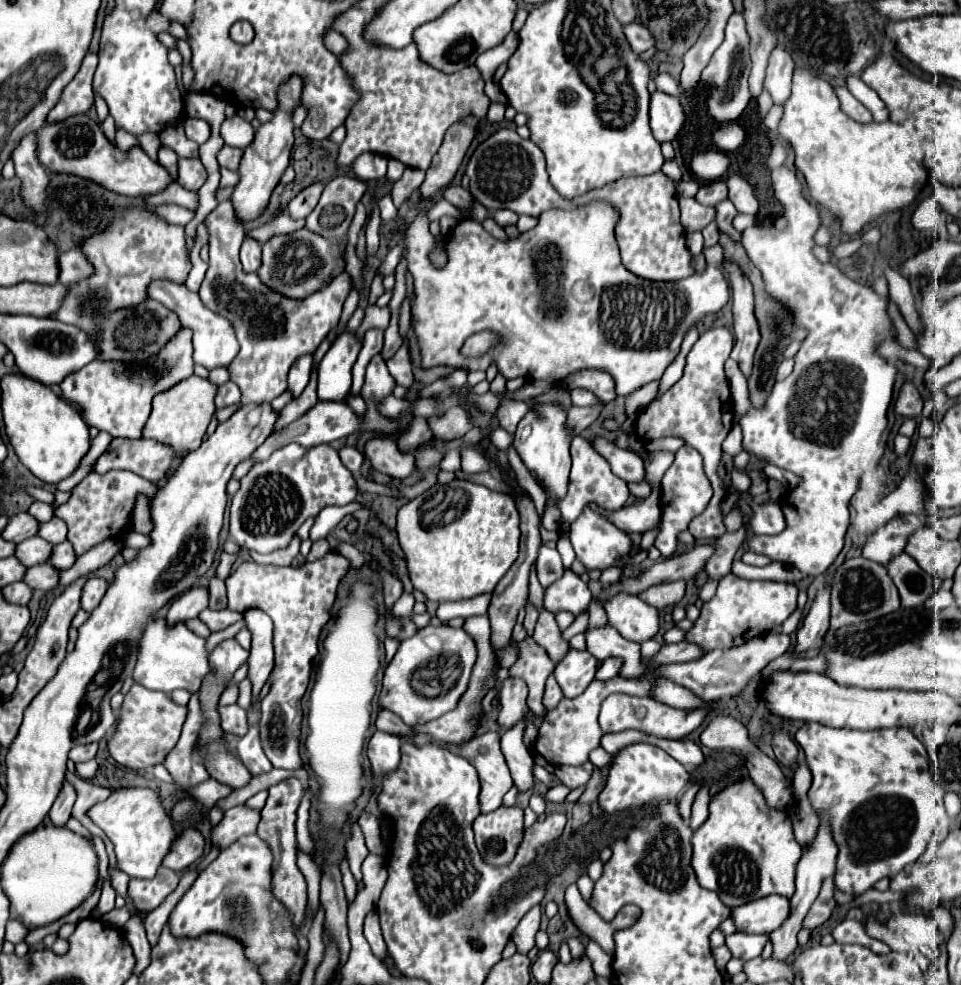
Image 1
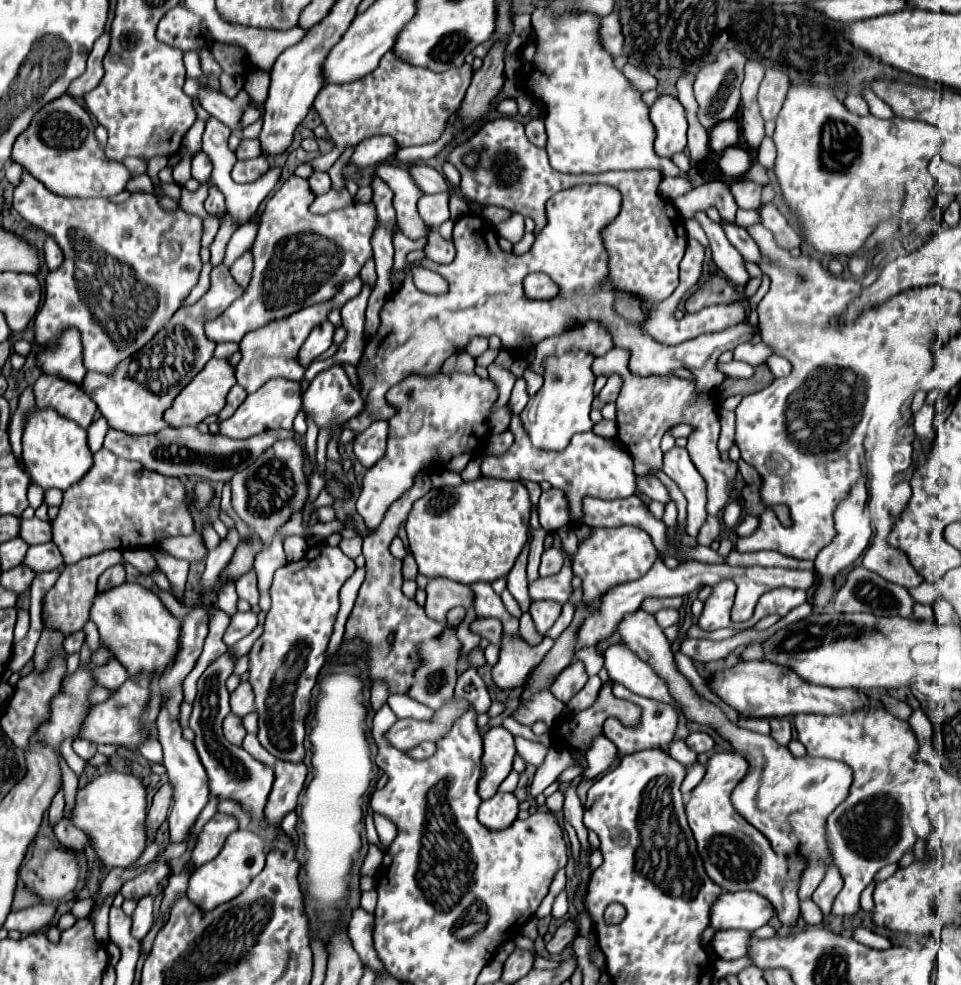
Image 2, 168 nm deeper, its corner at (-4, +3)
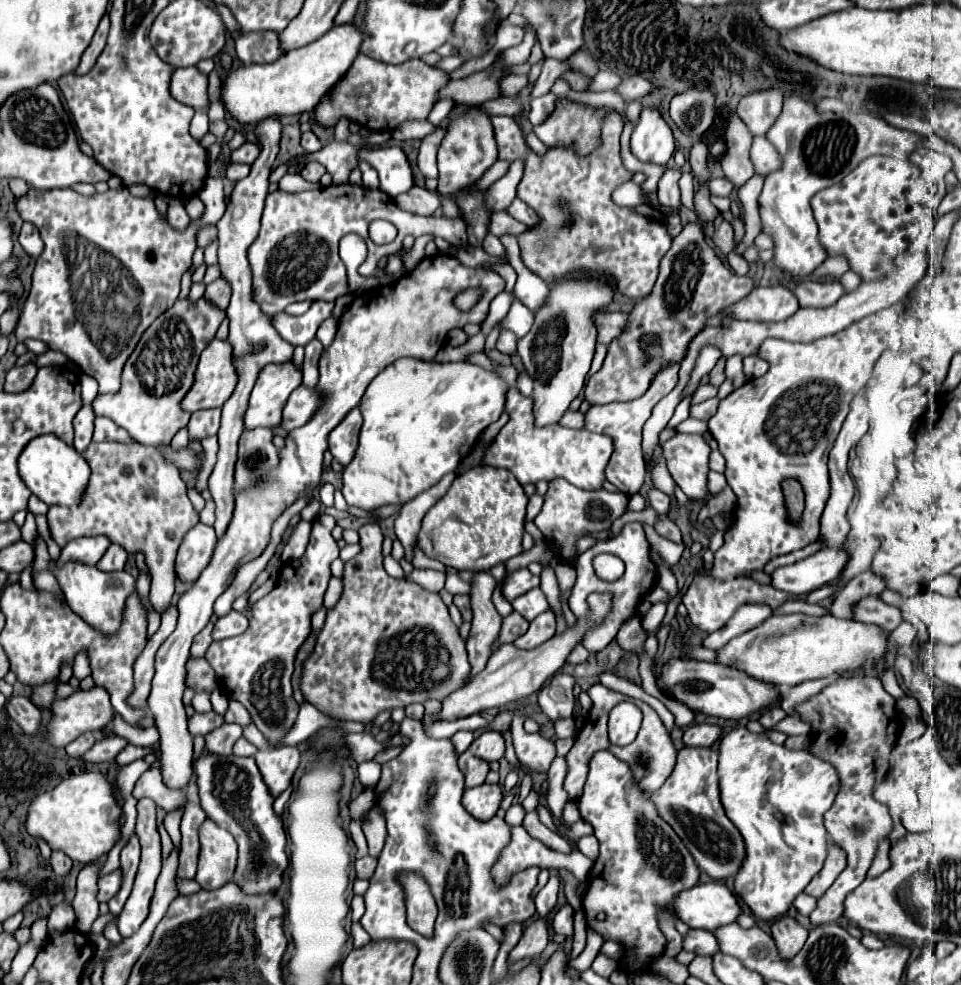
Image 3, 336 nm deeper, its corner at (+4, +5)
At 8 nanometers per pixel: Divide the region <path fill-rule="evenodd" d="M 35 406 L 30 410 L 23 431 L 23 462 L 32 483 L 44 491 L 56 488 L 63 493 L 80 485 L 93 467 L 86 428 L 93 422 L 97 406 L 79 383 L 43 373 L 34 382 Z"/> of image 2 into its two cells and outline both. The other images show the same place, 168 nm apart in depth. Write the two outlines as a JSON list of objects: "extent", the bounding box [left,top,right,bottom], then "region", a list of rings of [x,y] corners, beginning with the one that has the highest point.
[{"extent":[34,373,97,428],"region":[[[43,373],[34,382],[36,410],[50,409],[59,417],[75,422],[81,428],[88,428],[93,422],[97,406],[79,383]]]},{"extent":[22,410,93,493],"region":[[[30,410],[22,439],[25,468],[32,483],[44,491],[56,488],[64,493],[73,486],[80,485],[82,478],[93,467],[93,453],[88,446],[86,429],[59,417],[56,411]]]}]

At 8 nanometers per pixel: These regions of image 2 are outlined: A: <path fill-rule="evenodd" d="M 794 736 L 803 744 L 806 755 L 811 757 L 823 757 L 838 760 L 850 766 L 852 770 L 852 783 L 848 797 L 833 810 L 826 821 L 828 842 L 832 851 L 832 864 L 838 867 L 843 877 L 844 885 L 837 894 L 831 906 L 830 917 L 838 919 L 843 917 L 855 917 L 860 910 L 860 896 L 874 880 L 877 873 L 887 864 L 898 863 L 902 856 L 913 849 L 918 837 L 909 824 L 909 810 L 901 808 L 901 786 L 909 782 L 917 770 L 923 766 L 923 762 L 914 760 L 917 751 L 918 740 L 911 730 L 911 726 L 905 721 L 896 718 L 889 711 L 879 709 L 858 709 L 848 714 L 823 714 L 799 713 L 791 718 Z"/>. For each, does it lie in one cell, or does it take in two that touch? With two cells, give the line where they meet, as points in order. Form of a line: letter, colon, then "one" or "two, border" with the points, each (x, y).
A: one

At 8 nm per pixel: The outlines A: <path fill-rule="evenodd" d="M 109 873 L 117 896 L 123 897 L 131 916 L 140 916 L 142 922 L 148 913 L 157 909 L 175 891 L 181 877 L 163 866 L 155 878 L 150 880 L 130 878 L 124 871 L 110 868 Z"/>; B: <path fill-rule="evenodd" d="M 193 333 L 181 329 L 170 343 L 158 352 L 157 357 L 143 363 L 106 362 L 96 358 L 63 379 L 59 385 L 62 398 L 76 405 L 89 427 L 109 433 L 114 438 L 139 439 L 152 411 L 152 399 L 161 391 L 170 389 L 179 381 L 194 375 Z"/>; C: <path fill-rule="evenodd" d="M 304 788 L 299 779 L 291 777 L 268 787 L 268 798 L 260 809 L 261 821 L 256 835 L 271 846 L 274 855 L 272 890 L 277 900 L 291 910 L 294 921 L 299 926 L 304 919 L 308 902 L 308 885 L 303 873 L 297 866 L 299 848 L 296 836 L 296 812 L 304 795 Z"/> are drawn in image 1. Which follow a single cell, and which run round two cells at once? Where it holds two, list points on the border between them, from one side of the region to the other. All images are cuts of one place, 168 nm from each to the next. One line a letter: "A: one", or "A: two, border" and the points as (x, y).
A: two, border (130, 878), (127, 883), (129, 898), (137, 908), (147, 913)
B: one
C: one

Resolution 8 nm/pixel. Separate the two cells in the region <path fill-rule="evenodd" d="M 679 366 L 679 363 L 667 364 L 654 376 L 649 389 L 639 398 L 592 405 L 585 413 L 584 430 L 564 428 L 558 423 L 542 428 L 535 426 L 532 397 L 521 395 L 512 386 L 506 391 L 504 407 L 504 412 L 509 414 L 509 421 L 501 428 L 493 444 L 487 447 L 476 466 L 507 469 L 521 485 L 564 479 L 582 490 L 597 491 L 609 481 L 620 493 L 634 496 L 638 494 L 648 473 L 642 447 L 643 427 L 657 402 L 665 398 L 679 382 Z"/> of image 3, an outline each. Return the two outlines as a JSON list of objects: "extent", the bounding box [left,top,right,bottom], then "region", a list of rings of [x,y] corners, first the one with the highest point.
[{"extent":[585,363,679,496],"region":[[[669,363],[654,376],[649,389],[645,394],[628,401],[611,402],[606,405],[592,405],[585,413],[586,430],[606,434],[613,442],[614,452],[609,459],[605,474],[607,480],[614,484],[620,493],[630,496],[638,494],[641,486],[645,482],[648,473],[648,465],[643,455],[643,427],[647,423],[647,419],[651,417],[653,408],[657,402],[665,398],[679,382],[679,363]]]},{"extent":[476,386,614,490],"region":[[[514,386],[506,391],[504,412],[509,414],[509,421],[476,466],[507,469],[521,485],[564,479],[582,490],[603,489],[603,484],[608,481],[605,470],[614,452],[612,439],[606,434],[564,428],[558,423],[539,428],[534,425],[532,407],[531,396],[521,395]]]}]

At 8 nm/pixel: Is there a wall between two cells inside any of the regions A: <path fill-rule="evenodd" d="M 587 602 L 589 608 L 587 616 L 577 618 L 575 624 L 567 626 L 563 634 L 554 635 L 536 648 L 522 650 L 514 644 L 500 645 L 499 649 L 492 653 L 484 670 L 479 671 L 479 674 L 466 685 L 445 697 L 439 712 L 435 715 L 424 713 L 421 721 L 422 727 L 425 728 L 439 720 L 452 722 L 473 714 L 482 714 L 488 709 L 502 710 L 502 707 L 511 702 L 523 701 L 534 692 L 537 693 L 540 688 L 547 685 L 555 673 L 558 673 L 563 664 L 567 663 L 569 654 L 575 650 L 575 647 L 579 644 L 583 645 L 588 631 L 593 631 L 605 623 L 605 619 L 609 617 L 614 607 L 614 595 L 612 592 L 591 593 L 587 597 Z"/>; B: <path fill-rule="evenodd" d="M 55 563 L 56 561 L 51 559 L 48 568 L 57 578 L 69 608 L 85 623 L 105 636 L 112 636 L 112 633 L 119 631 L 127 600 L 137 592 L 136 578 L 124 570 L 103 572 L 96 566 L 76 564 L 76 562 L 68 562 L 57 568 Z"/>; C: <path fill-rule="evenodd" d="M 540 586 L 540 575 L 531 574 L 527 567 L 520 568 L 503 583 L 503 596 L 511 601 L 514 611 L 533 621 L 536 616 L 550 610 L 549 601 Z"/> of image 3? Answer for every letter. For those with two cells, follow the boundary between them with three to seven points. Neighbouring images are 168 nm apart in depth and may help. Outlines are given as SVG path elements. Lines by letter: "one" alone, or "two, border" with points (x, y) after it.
A: one
B: one
C: two, border (539, 588), (529, 589), (511, 601)

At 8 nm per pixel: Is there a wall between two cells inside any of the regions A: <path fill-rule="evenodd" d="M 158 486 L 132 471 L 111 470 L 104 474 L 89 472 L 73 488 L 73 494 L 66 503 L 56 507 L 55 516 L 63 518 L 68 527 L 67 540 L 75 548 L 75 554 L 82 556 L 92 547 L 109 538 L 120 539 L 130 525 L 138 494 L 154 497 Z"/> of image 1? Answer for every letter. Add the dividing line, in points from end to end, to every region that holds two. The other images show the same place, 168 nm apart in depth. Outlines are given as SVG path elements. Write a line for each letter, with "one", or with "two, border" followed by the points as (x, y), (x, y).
A: one

